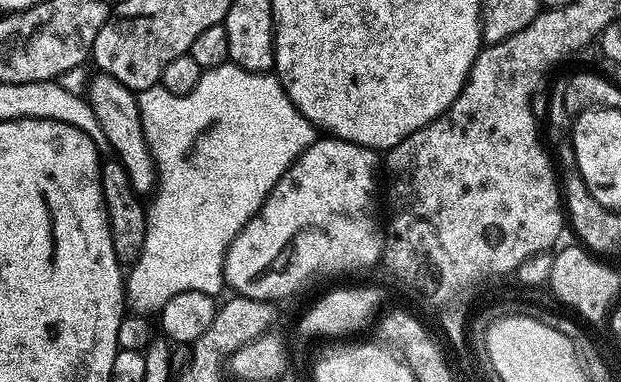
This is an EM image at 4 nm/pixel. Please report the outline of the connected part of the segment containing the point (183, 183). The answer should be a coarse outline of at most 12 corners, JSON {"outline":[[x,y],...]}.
{"outline":[[227,61],[137,92],[158,168],[134,313],[221,296],[316,128]]}

